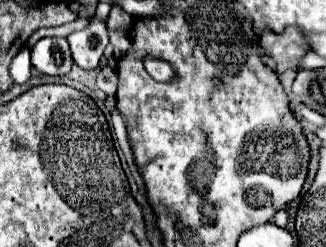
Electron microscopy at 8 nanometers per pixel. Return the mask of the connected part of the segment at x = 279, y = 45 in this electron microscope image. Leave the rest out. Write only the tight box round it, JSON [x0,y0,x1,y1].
[260,26,310,74]

